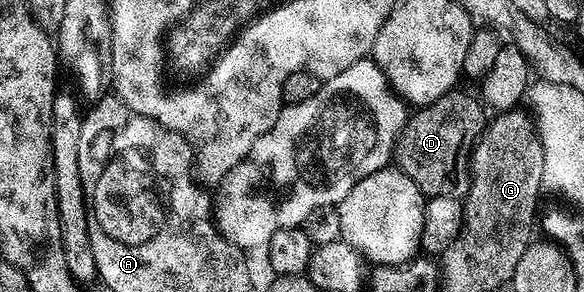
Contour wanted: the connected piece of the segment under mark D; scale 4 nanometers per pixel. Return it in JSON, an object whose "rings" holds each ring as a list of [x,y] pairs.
{"rings":[[[457,92],[442,95],[432,103],[422,104],[416,110],[419,112],[416,115],[414,112],[408,118],[399,140],[395,143],[394,166],[403,171],[405,177],[413,181],[413,185],[417,185],[424,197],[455,195],[462,192],[469,182],[469,159],[465,154],[468,146],[467,135],[475,137],[483,130],[484,108],[478,98],[469,99]]]}

